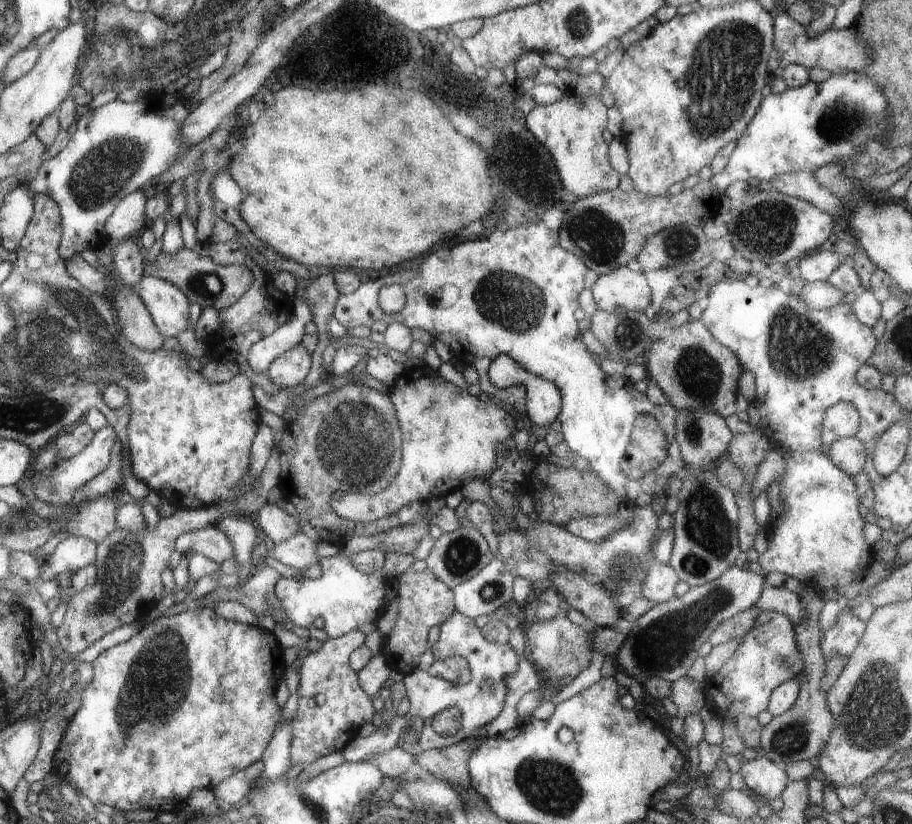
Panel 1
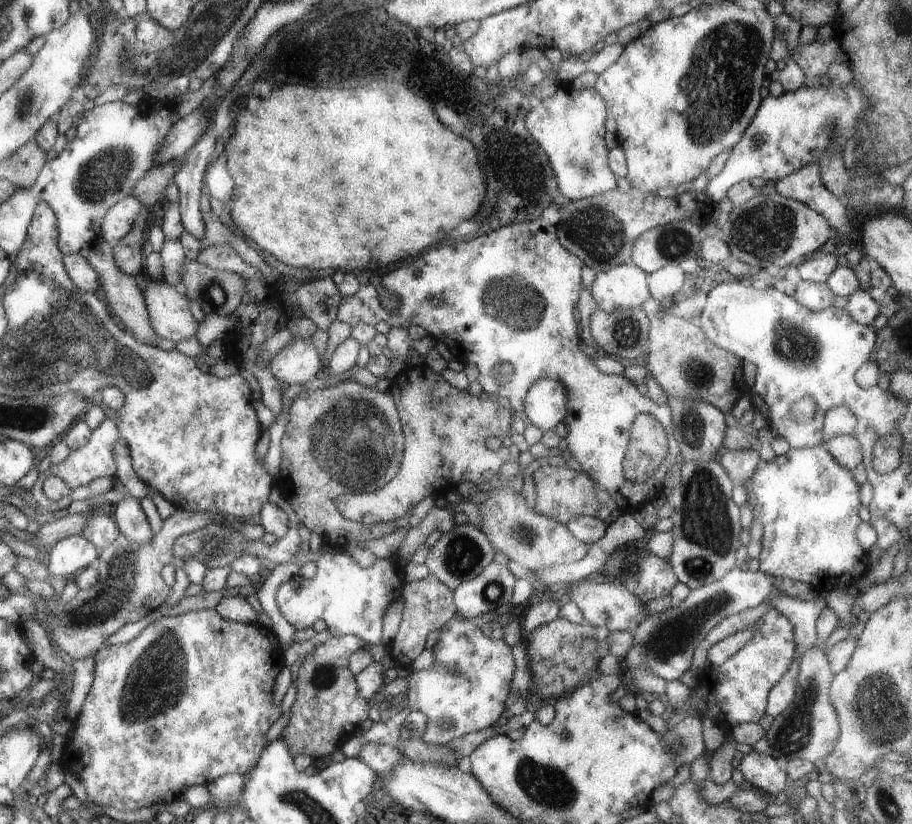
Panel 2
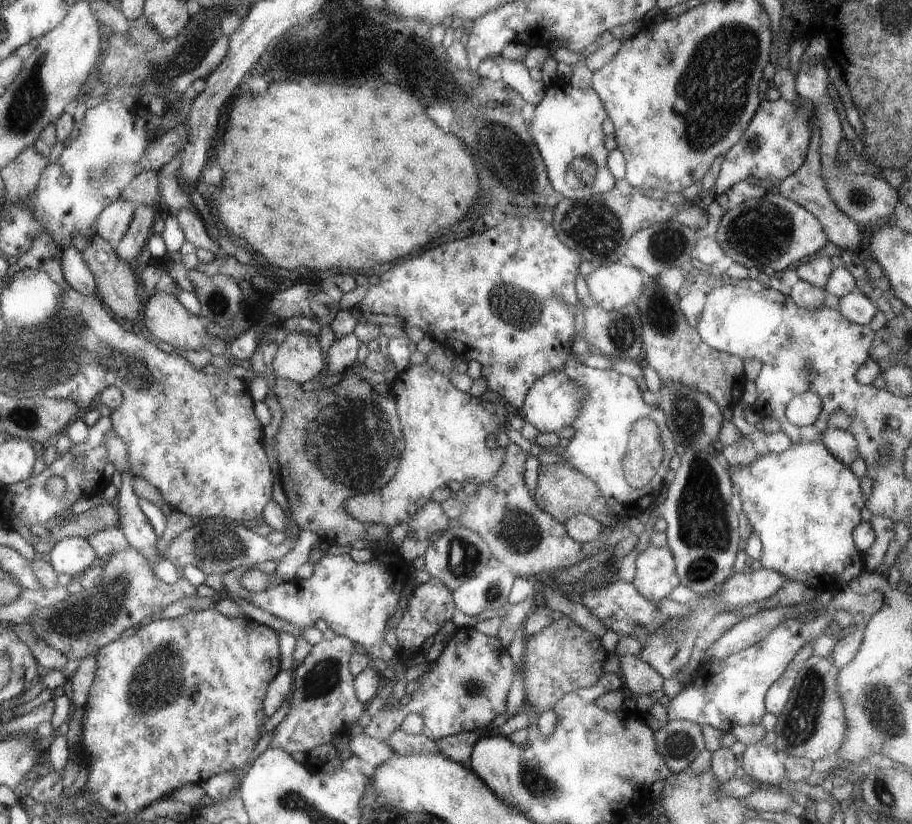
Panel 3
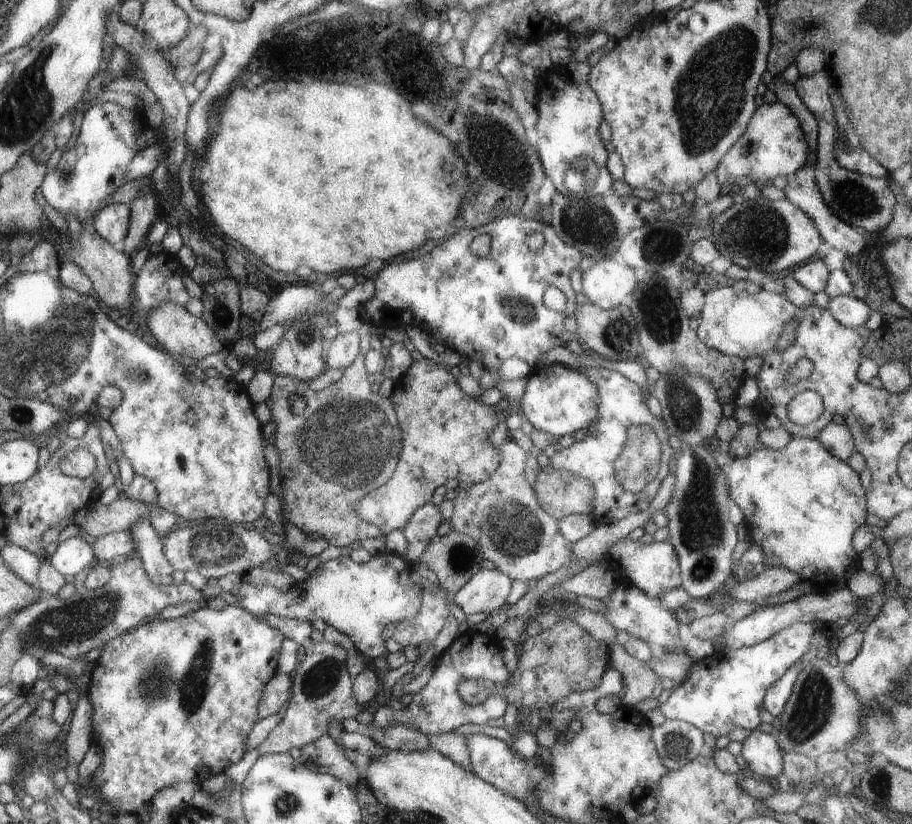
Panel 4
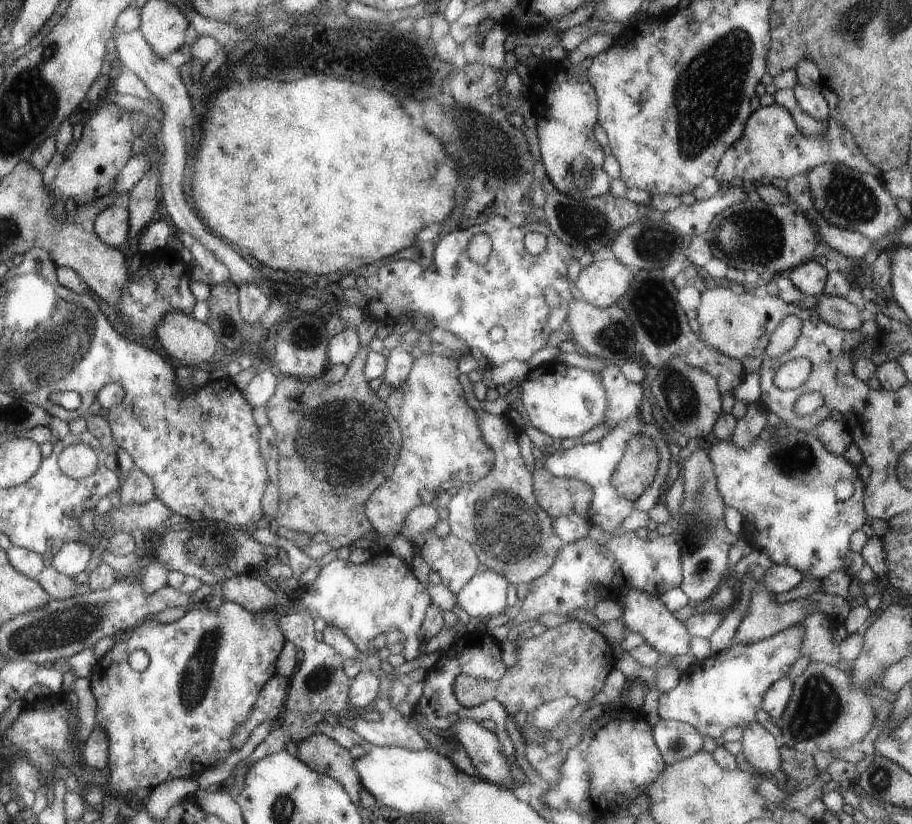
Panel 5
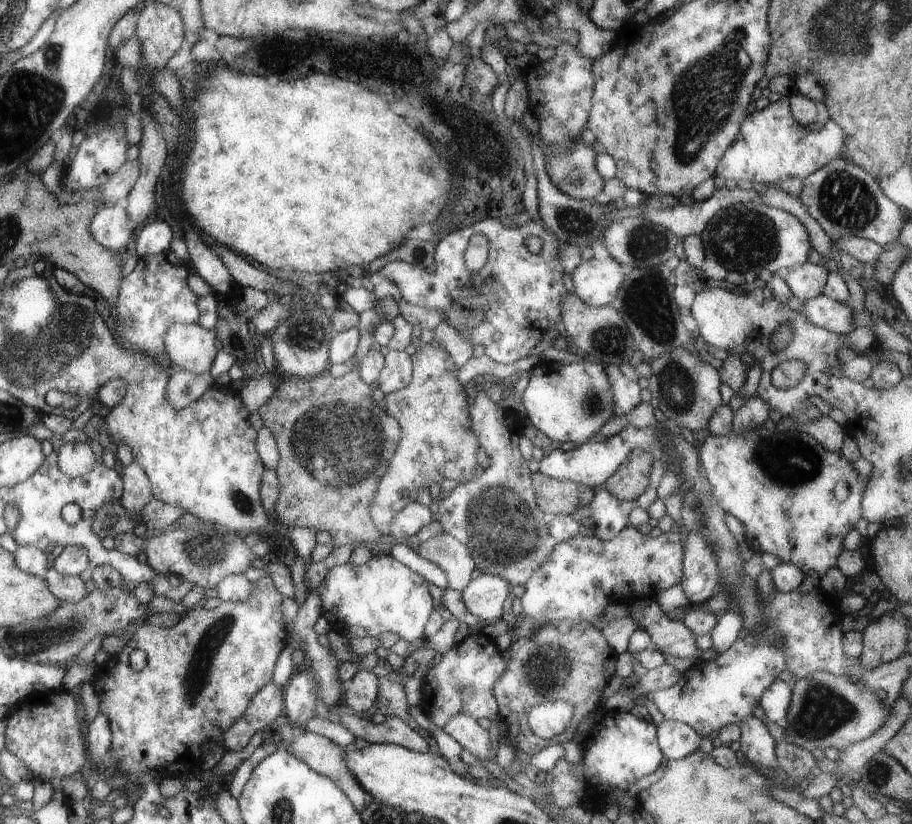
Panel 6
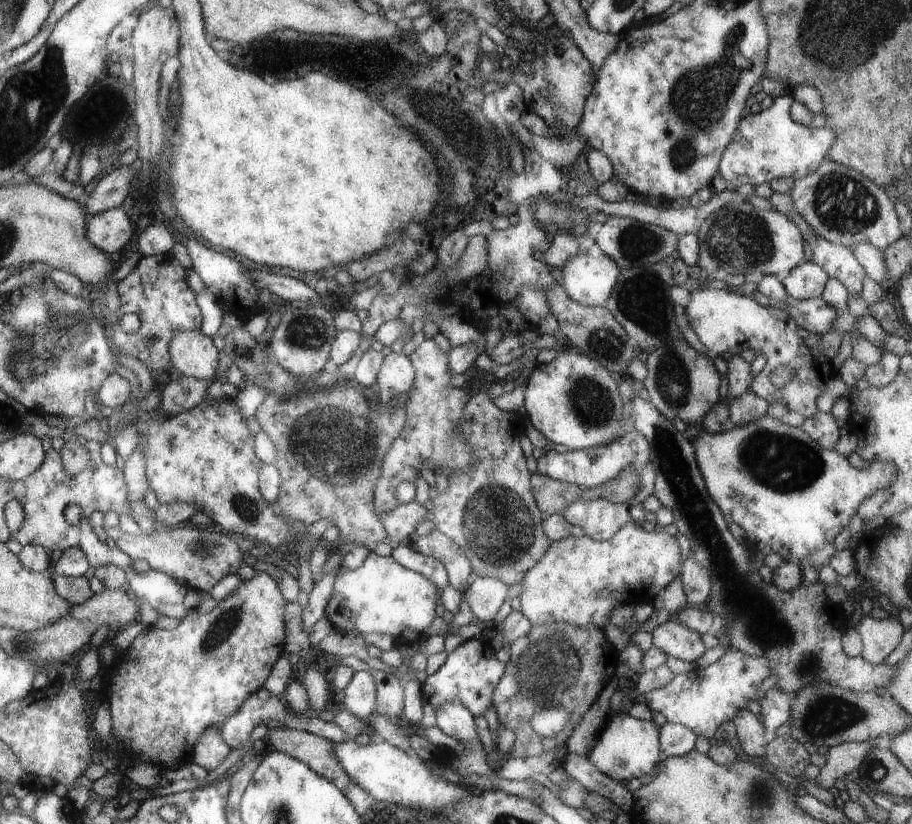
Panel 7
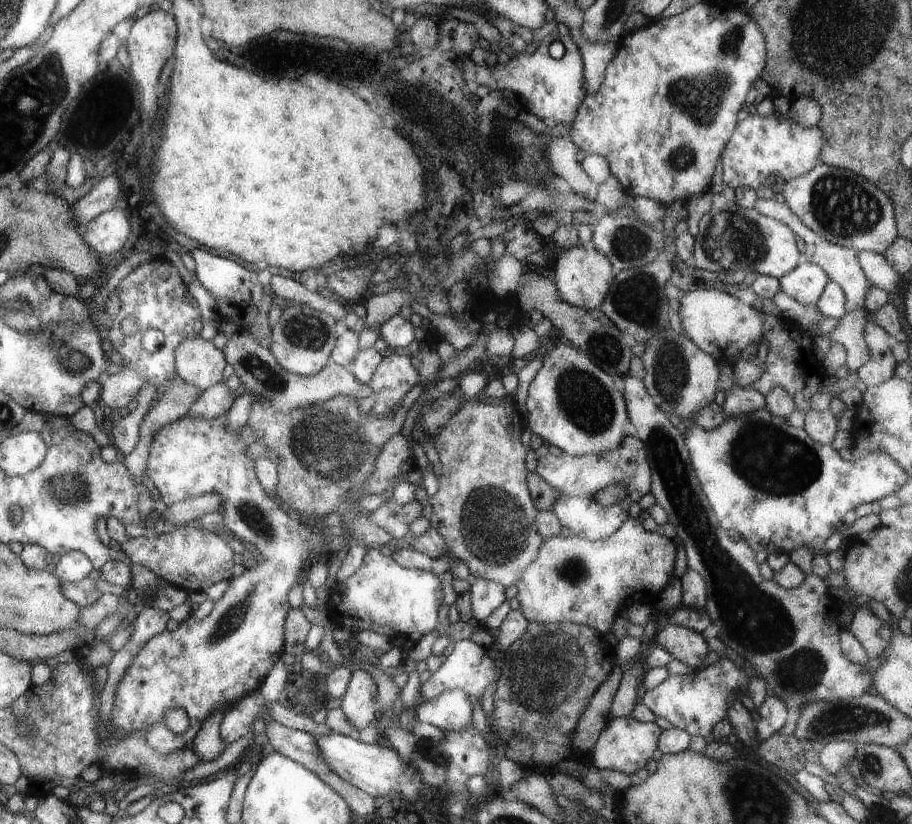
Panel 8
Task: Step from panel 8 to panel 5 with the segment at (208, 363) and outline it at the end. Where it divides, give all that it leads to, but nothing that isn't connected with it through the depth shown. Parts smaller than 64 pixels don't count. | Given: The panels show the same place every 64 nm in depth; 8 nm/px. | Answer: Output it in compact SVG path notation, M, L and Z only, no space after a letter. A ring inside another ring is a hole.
M167 312L157 322L157 341L167 359L181 367L200 368L215 354L217 340L207 324L181 312Z

